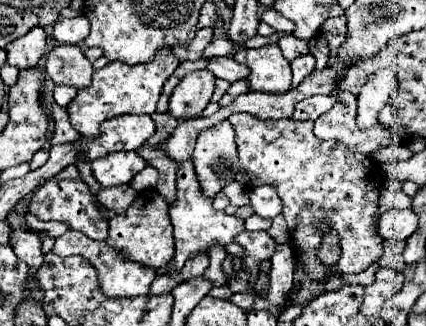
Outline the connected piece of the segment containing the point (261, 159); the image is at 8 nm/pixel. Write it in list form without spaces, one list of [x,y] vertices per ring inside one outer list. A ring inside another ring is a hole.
[[[237,113],[237,115],[229,117],[229,123],[235,129],[235,141],[237,141],[237,149],[239,149],[239,161],[241,161],[241,171],[237,173],[237,181],[245,183],[247,189],[263,185],[263,183],[275,185],[275,189],[283,201],[283,215],[287,219],[289,235],[293,239],[295,247],[299,249],[299,251],[295,251],[297,259],[305,263],[305,269],[309,271],[309,275],[313,279],[323,279],[323,275],[327,271],[331,271],[329,267],[319,267],[319,259],[317,259],[317,247],[321,243],[323,233],[317,229],[315,223],[321,219],[331,219],[333,229],[337,229],[341,241],[343,241],[343,255],[341,255],[341,261],[337,263],[337,267],[343,267],[343,273],[361,273],[373,261],[377,261],[381,257],[383,239],[375,231],[375,221],[377,221],[375,217],[377,217],[377,209],[379,209],[377,207],[379,199],[375,199],[375,195],[381,195],[379,175],[383,175],[383,171],[379,169],[377,163],[373,163],[363,153],[349,151],[339,141],[317,139],[313,133],[313,121],[295,121],[295,119],[261,121],[253,115]]]

